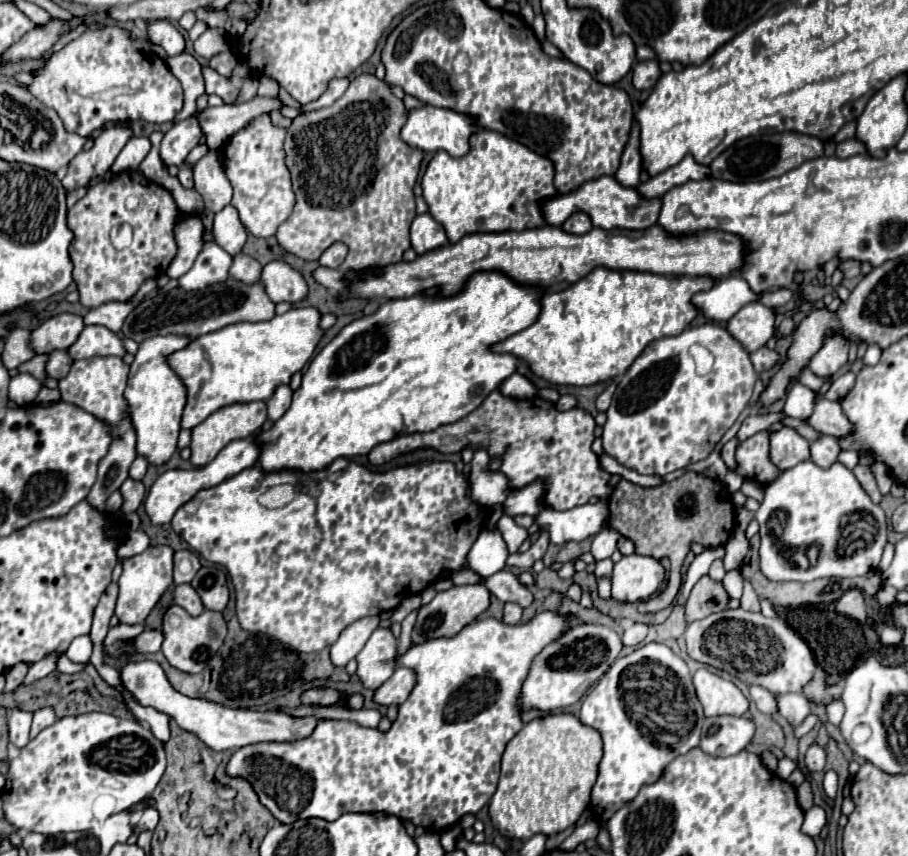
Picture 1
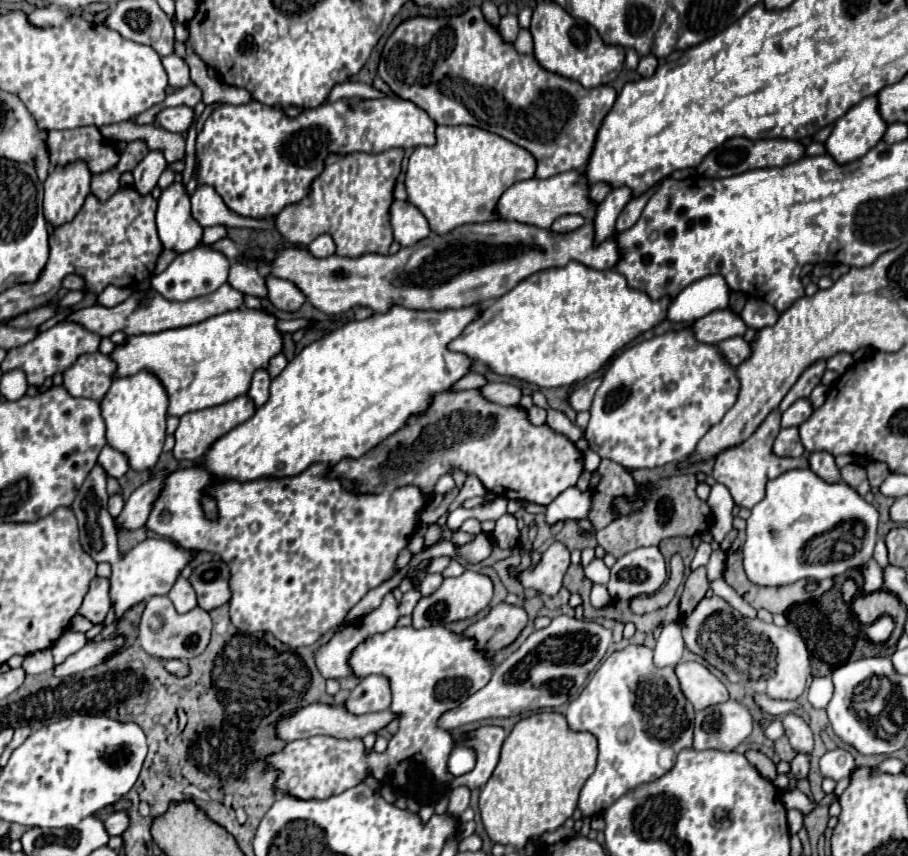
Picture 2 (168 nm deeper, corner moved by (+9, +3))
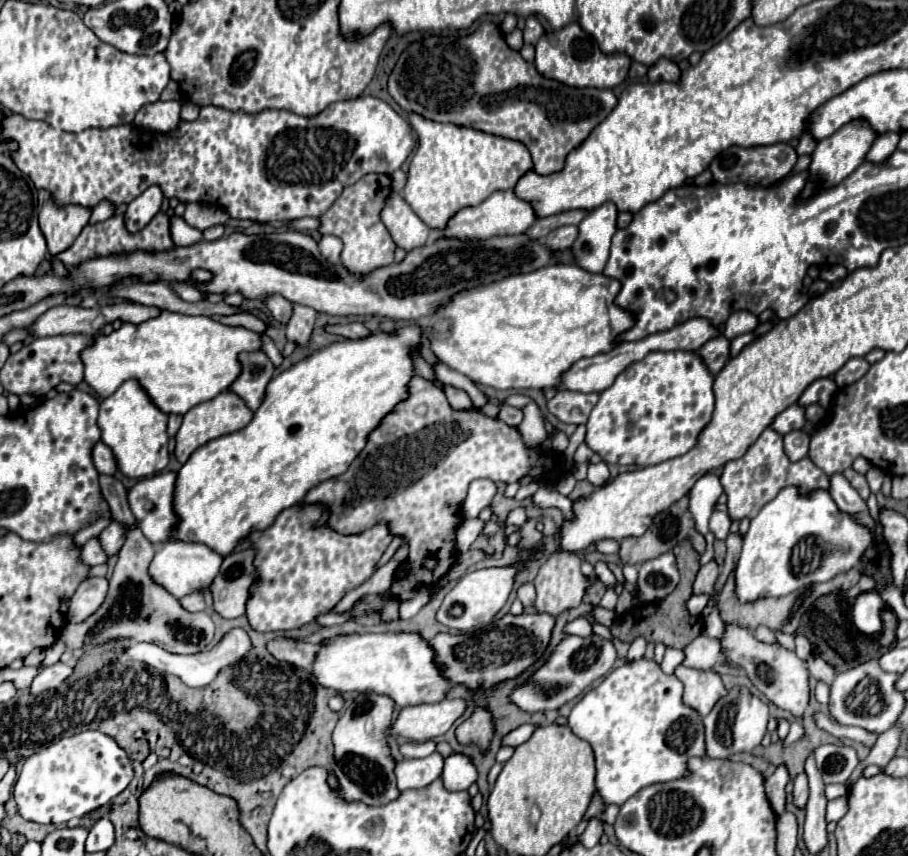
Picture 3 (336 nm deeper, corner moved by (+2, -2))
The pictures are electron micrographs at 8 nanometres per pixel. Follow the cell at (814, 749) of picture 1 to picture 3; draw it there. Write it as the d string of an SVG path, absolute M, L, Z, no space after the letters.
M800 773L794 779L794 805L804 807L806 801L808 801L808 777L806 773Z

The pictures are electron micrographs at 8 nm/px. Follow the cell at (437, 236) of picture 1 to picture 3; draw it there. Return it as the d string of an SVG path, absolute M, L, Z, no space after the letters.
M392 193L382 211L382 221L390 231L394 243L406 251L422 247L430 237L430 227L412 211L412 207L398 195Z

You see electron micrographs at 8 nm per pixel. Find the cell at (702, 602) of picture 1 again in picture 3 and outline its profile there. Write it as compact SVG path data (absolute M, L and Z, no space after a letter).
M714 561L702 565L696 575L696 581L694 581L694 595L700 595L700 593L712 595L718 575L720 575L720 567Z

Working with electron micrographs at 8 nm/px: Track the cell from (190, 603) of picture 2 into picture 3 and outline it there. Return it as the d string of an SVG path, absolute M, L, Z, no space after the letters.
M194 591L194 593L188 593L186 597L182 597L180 605L190 613L198 613L198 611L206 609L206 603L204 603L204 597L200 591Z

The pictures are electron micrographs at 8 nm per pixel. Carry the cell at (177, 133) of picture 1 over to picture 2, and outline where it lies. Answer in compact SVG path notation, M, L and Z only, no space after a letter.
M149 152L133 170L135 176L135 184L133 188L137 188L137 192L141 192L141 196L151 194L151 190L157 186L159 176L163 174L167 162L163 158L163 152Z

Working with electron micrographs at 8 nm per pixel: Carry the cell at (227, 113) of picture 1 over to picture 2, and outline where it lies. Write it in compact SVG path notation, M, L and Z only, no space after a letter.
M189 106L163 108L155 116L155 124L169 132L185 132L191 126L191 120L193 120L193 108L189 108Z

